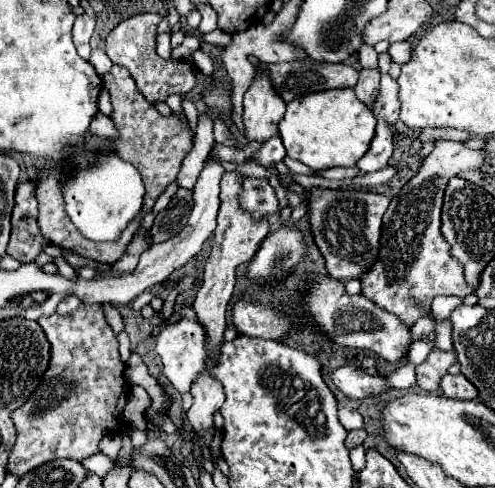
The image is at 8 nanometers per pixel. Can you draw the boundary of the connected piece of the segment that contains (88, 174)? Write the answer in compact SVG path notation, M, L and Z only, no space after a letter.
M92 149L74 151L74 161L78 169L66 181L64 187L66 213L86 239L114 241L116 237L120 237L128 221L142 209L142 197L144 197L142 175L134 165L114 155L102 155L100 159L96 159L96 165L92 165L90 161L92 155L94 155Z

